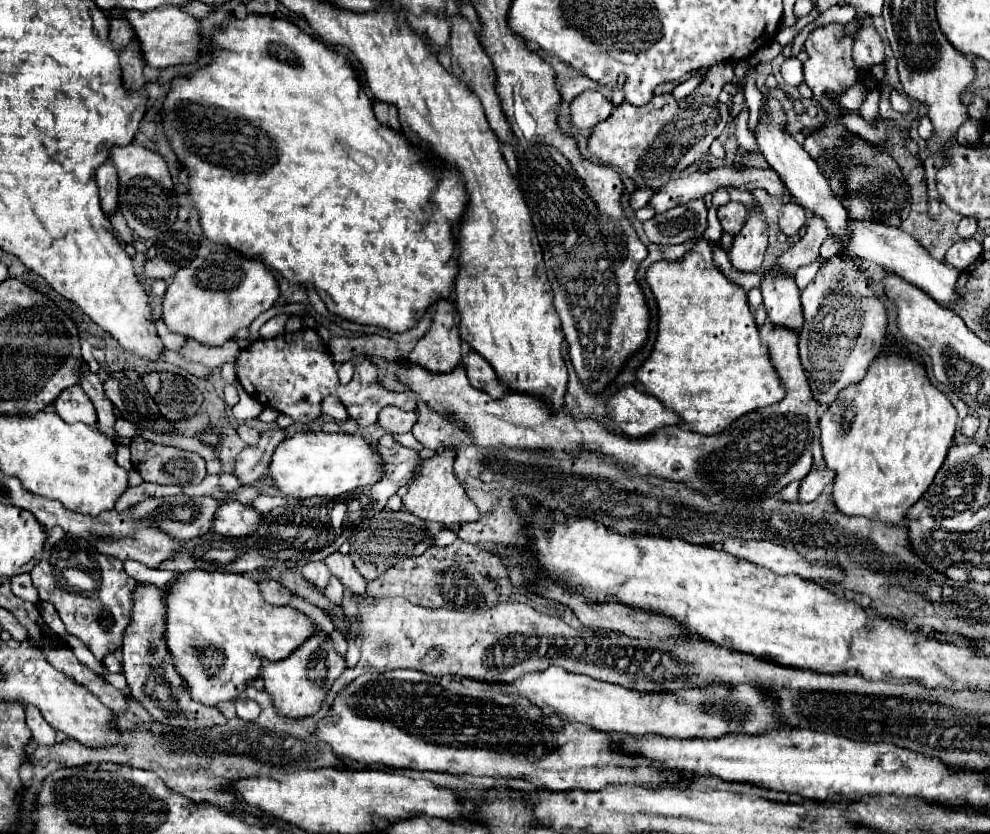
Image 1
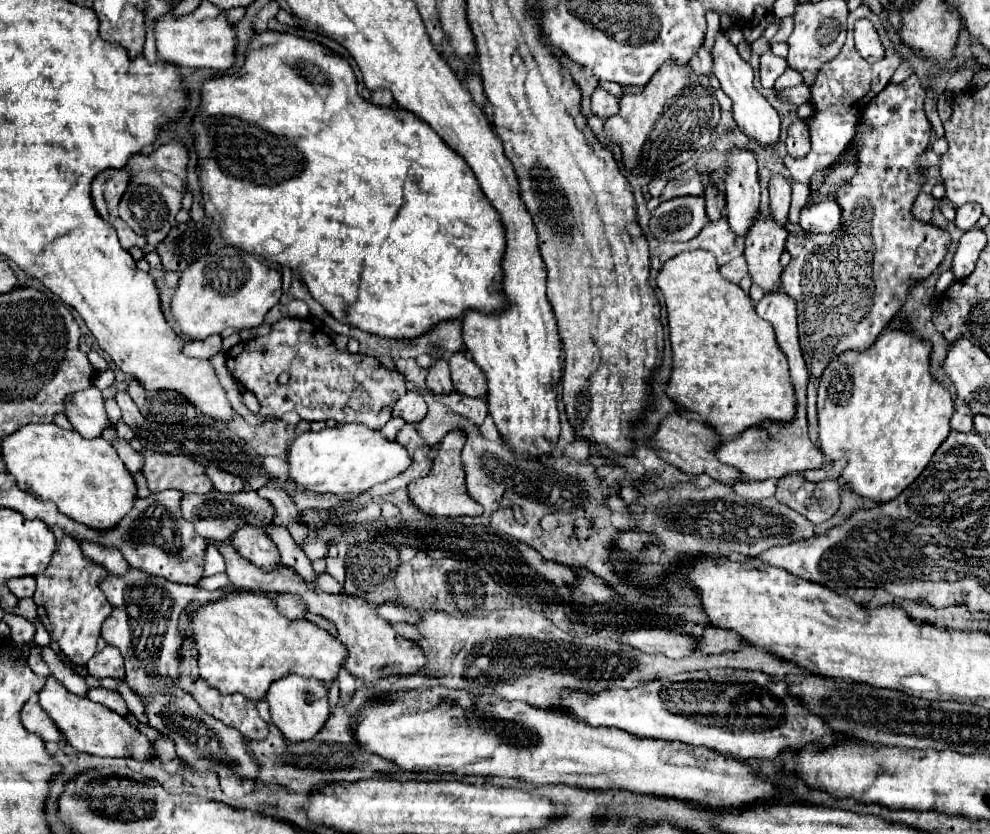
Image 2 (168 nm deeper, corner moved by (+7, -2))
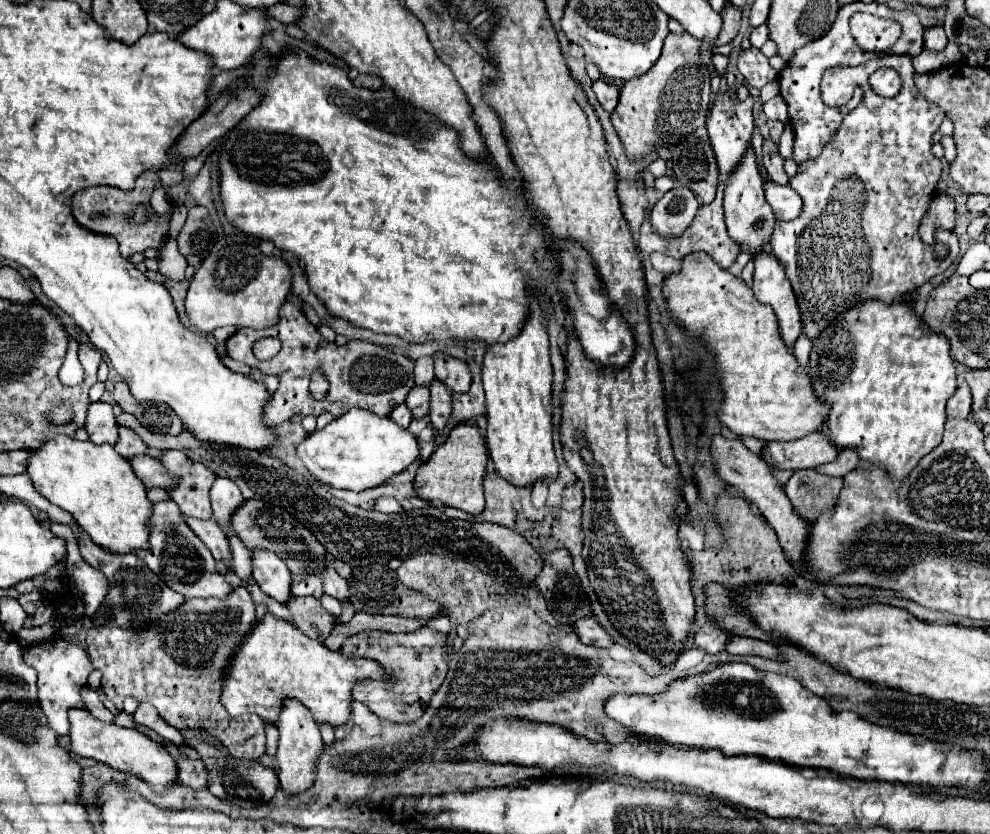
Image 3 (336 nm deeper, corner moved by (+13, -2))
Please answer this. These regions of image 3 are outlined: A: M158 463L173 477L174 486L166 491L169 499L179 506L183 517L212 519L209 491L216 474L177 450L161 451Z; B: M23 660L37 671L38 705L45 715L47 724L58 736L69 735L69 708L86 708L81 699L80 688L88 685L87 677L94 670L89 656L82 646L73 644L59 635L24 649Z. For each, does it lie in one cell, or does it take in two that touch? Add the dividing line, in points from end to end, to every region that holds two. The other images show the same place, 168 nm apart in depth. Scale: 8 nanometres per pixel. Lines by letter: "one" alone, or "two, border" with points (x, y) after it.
A: one
B: one

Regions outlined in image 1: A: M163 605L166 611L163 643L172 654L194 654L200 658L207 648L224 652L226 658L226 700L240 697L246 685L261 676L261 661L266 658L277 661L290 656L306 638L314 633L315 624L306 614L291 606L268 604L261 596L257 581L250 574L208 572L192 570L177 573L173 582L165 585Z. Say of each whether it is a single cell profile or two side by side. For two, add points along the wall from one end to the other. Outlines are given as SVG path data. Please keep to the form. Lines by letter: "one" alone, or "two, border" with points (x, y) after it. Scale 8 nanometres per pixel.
A: one

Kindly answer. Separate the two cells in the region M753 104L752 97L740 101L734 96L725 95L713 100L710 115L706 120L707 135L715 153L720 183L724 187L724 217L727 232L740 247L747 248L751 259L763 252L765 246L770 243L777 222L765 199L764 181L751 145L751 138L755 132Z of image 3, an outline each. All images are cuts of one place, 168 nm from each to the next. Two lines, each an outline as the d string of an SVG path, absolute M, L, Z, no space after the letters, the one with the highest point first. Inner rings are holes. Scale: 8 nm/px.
M727 96L713 100L710 115L706 120L706 131L715 153L715 159L718 165L720 183L726 183L733 171L737 170L743 156L752 148L751 138L755 132L753 110L753 98L749 97L744 101L736 99L734 96Z
M749 148L737 170L733 171L729 180L723 184L724 217L727 232L733 241L740 244L740 247L747 248L747 253L750 254L751 259L763 252L765 246L770 243L777 222L769 203L765 199L764 181L761 178L757 162L753 149Z

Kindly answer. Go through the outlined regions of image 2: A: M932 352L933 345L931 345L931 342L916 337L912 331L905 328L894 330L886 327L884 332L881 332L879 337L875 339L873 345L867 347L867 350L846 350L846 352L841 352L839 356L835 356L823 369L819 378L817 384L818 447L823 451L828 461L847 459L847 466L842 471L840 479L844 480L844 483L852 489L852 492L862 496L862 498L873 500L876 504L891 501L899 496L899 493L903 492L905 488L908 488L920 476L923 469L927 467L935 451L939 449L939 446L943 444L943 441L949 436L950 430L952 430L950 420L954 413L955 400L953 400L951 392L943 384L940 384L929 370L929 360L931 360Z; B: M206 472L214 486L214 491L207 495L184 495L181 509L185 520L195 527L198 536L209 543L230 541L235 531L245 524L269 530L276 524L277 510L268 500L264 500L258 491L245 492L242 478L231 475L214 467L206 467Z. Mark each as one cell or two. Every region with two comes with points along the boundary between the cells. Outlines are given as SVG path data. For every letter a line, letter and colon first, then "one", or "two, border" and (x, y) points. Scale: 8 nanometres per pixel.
A: one
B: two, border (214, 491), (223, 493), (244, 491)

